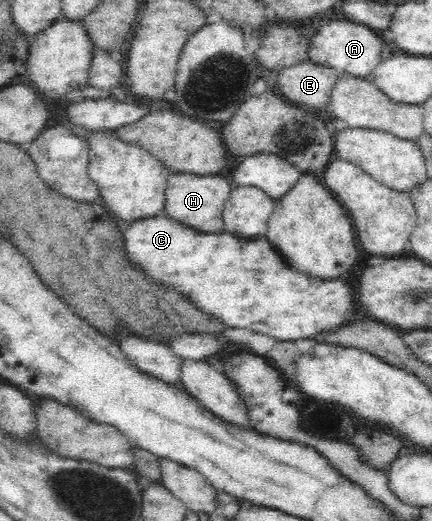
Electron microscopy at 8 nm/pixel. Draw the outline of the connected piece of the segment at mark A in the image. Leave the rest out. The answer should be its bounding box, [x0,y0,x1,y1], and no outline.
[308,18,384,78]

